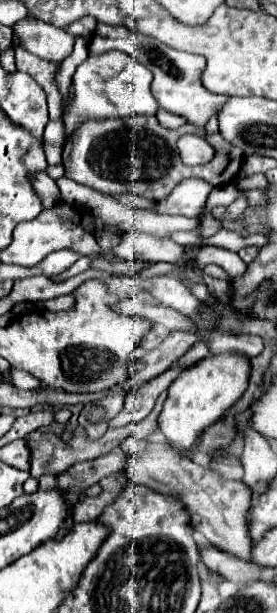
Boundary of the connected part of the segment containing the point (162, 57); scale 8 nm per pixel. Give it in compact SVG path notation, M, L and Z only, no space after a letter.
M96 23L96 29L90 39L90 55L100 55L106 51L124 51L126 55L144 63L154 73L152 91L154 91L154 97L160 103L160 107L168 109L170 113L180 113L182 117L188 119L188 123L204 127L206 121L224 107L224 101L228 101L228 95L216 95L216 93L210 93L208 89L204 89L200 77L206 67L206 59L202 55L176 51L176 49L156 41L154 37L142 35L126 25Z

